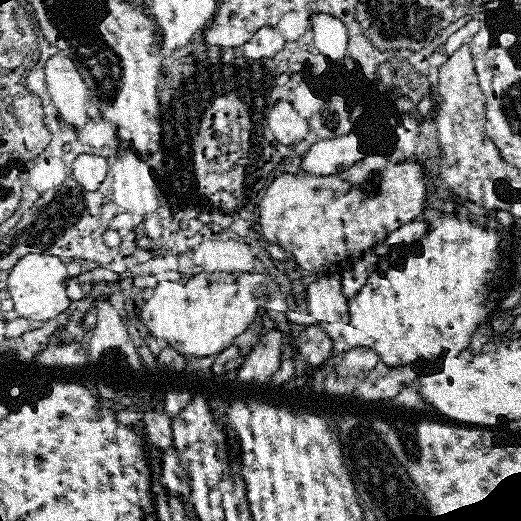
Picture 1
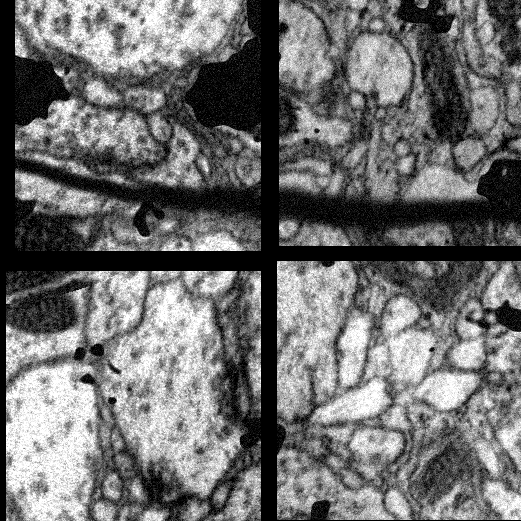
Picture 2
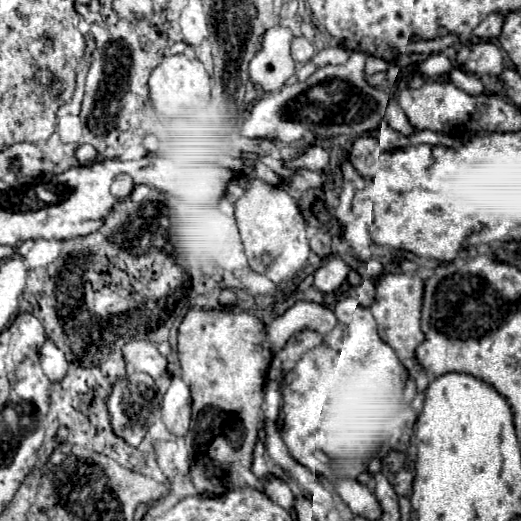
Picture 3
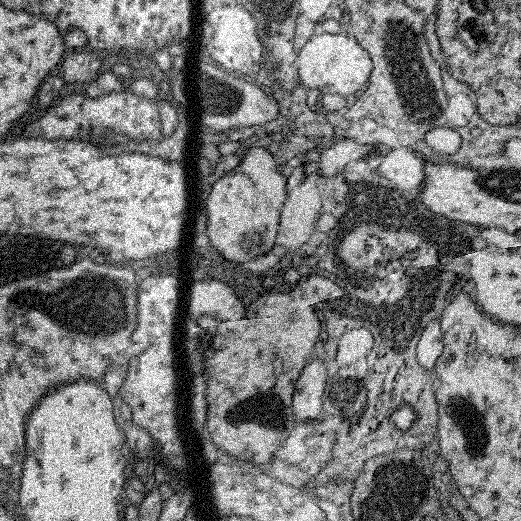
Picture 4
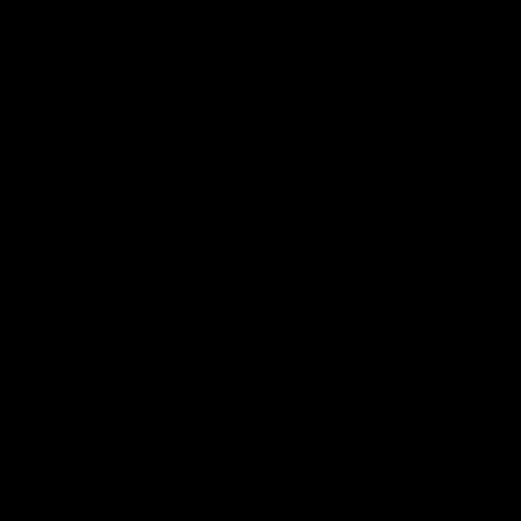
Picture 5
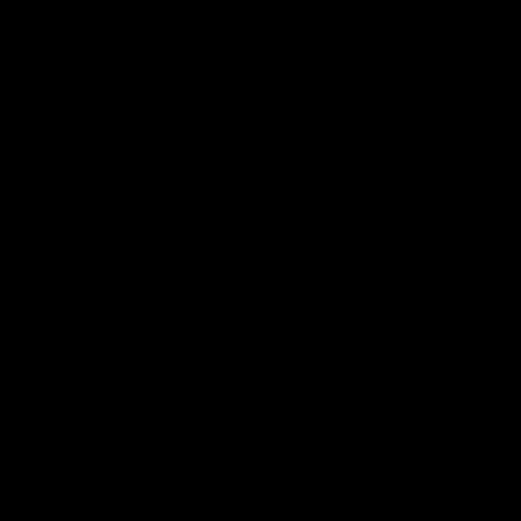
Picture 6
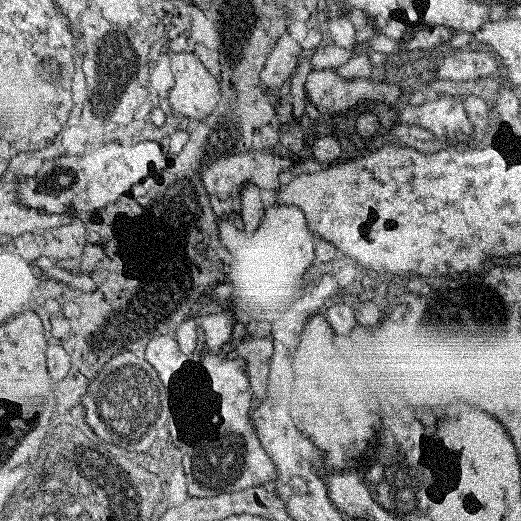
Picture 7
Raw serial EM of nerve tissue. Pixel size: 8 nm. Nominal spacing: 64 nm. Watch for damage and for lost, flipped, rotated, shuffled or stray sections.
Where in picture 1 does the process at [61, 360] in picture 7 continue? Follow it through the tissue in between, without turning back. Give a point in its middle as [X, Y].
[268, 42]

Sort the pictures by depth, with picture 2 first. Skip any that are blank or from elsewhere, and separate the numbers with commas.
2, 1, 4, 3, 7

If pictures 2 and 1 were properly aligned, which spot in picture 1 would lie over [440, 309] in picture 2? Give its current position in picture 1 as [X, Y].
[263, 79]

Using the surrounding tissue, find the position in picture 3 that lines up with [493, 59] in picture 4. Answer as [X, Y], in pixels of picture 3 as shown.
[35, 72]

